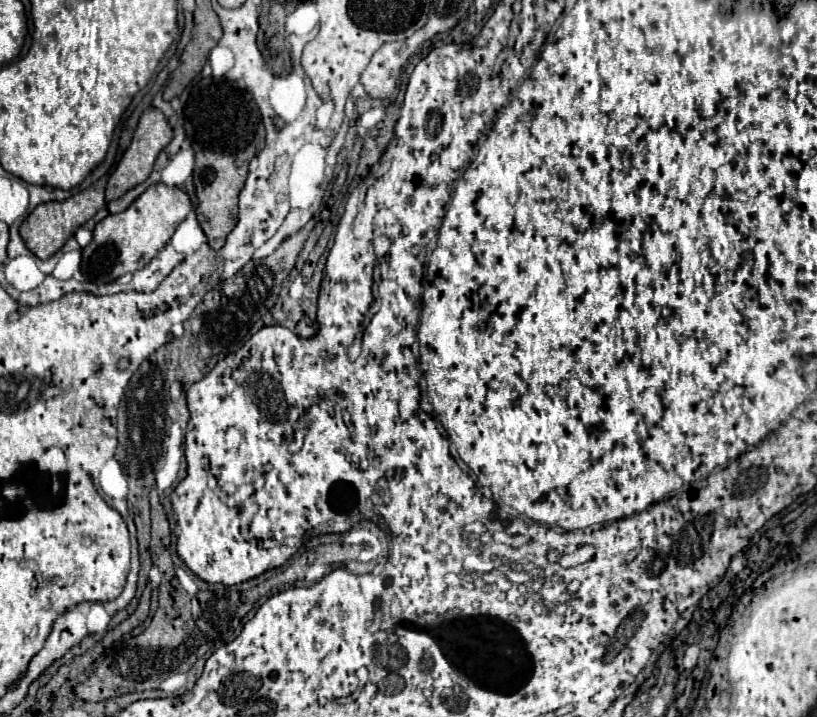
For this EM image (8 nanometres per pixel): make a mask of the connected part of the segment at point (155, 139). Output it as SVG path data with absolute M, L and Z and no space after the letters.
M148 108L148 110L142 114L140 122L138 122L138 128L136 128L136 132L134 132L134 138L132 138L130 148L126 150L126 154L122 156L120 164L116 166L114 174L110 176L110 180L108 180L108 184L106 184L106 200L108 200L108 202L110 202L110 200L116 200L116 198L124 196L128 190L132 190L134 186L142 184L142 182L150 176L152 166L154 166L154 162L156 162L160 150L166 148L172 138L174 138L174 132L172 132L172 128L170 128L166 116L164 116L158 108Z

